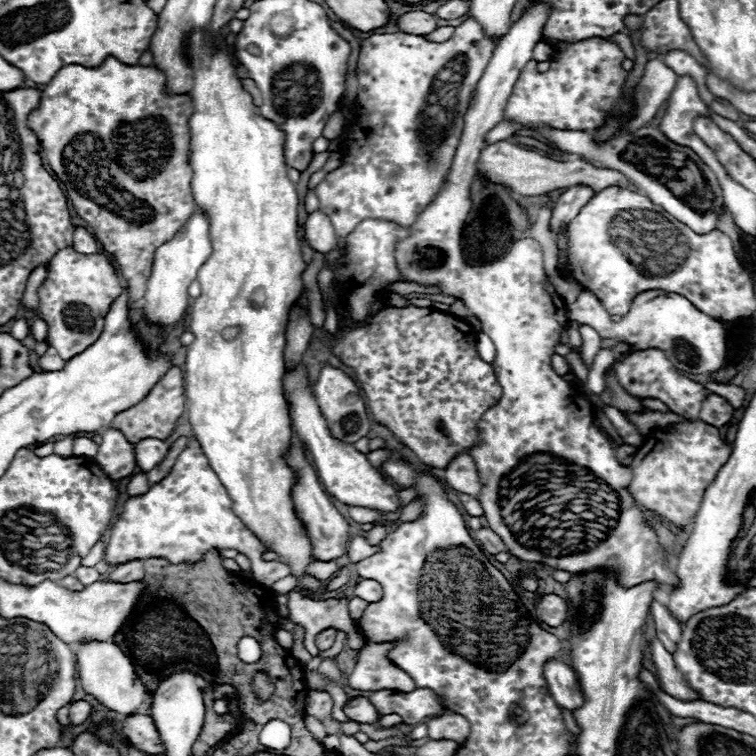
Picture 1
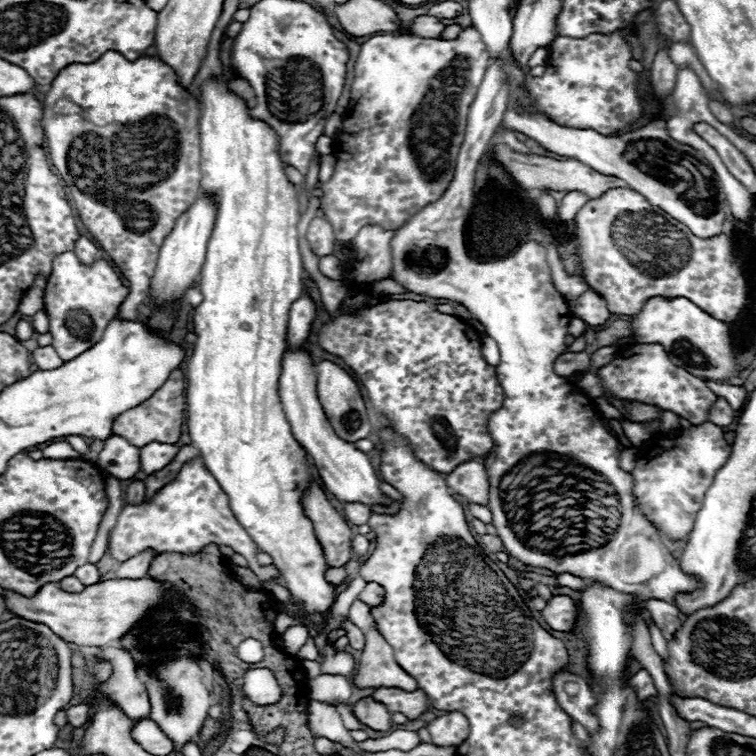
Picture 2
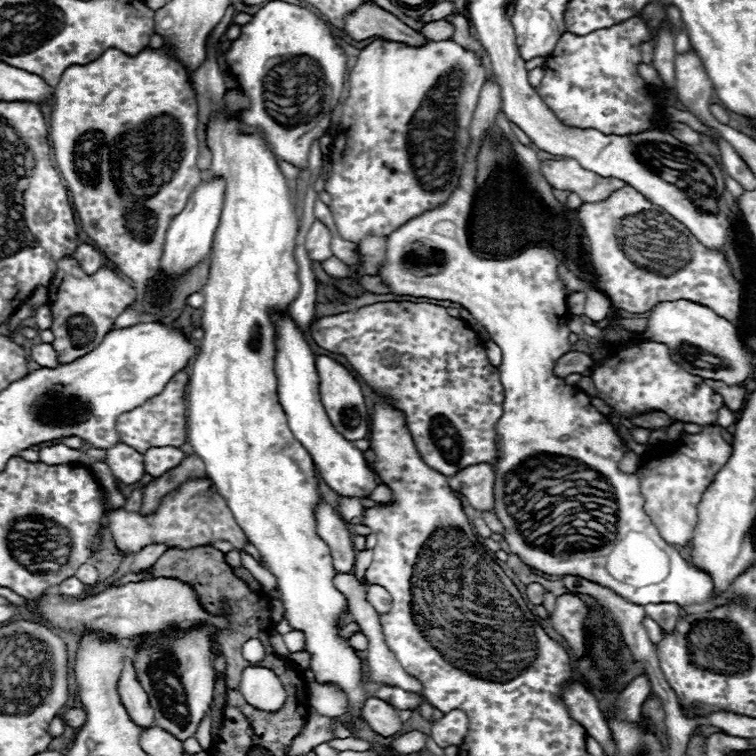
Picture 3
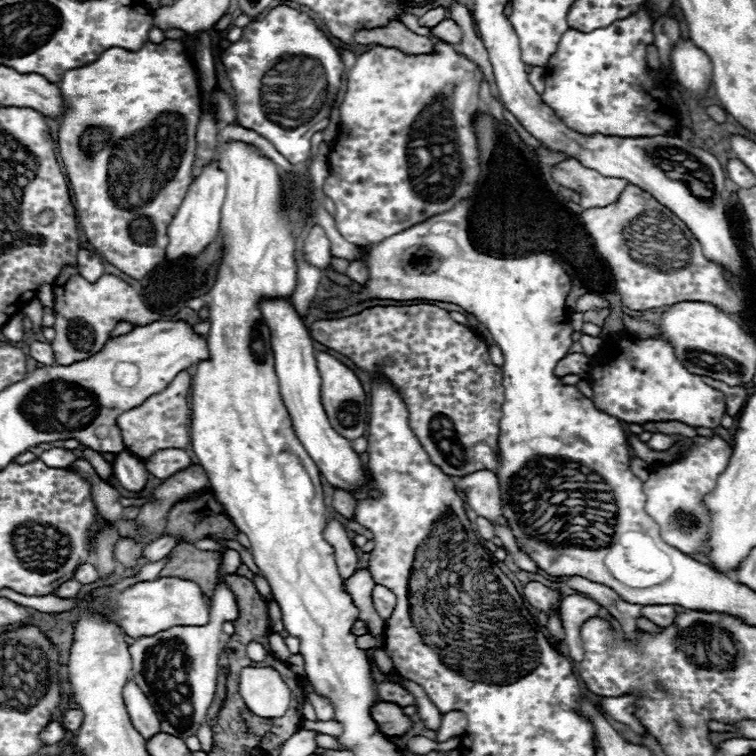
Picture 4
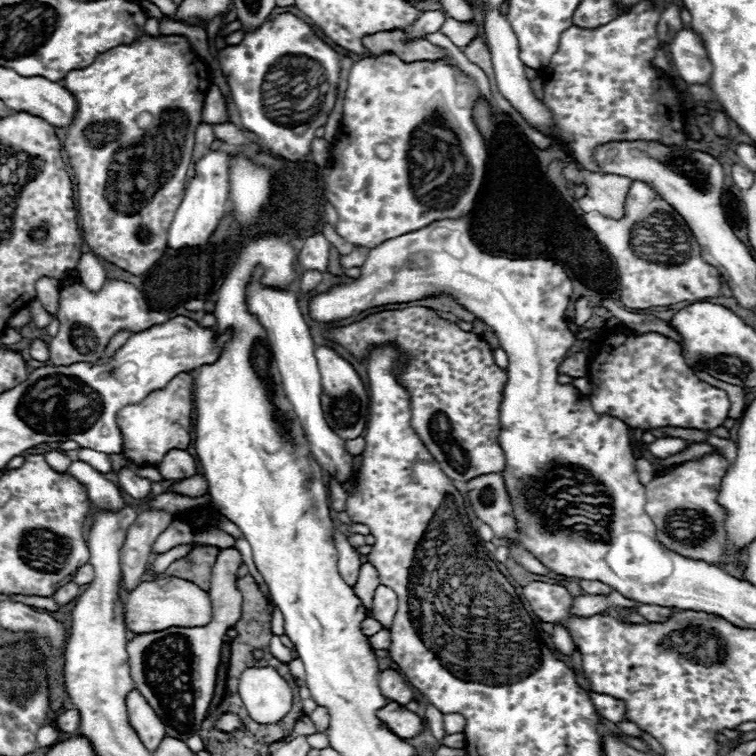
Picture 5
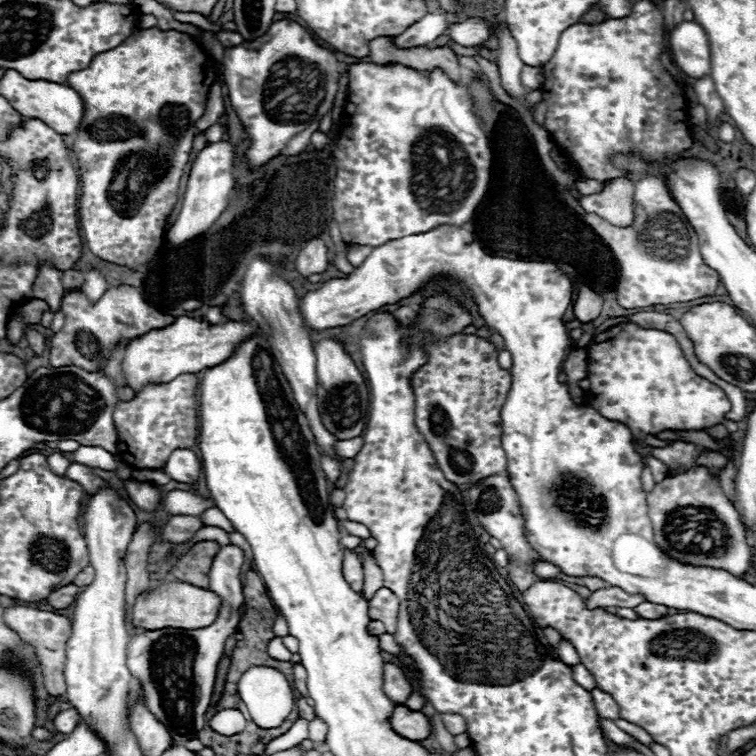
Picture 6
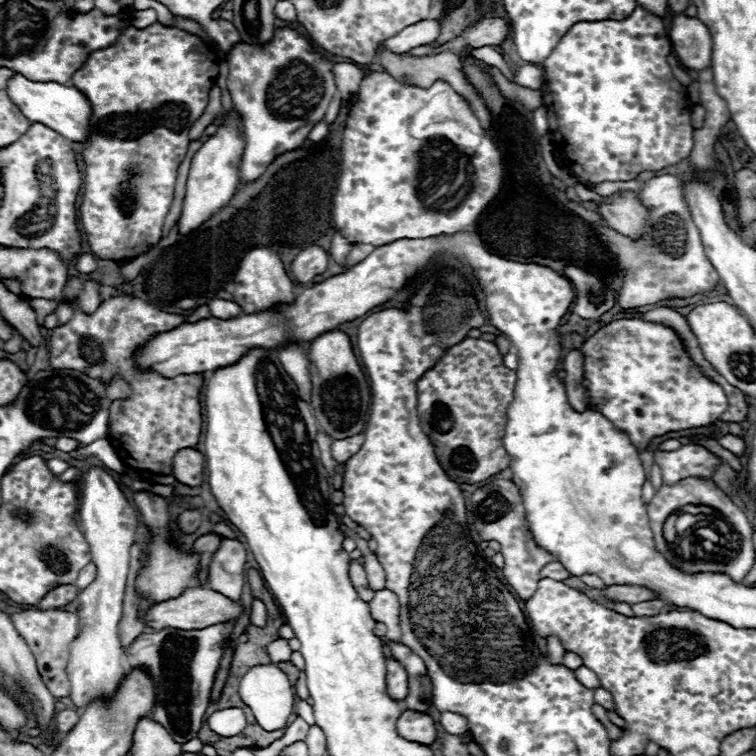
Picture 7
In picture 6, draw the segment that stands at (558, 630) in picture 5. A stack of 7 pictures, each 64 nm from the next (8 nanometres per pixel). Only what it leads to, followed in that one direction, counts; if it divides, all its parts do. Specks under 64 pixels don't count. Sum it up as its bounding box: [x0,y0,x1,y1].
[558,642,580,666]

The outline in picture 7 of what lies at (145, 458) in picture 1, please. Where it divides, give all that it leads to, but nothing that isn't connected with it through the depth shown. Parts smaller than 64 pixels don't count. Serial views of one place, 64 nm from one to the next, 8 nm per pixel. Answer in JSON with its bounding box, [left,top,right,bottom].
[174,448,206,486]

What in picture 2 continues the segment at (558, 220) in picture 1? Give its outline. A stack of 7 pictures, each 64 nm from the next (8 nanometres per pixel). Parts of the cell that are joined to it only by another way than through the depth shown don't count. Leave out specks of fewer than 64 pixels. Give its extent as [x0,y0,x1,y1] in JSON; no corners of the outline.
[558,192,588,220]

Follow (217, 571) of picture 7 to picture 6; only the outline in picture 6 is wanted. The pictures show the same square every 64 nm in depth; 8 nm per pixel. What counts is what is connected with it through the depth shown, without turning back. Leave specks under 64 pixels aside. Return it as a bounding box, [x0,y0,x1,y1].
[126,546,244,742]

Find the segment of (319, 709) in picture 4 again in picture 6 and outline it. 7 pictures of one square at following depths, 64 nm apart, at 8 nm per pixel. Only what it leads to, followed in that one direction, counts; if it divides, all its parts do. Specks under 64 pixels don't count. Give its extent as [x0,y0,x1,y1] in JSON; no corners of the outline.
[308,718,326,750]

